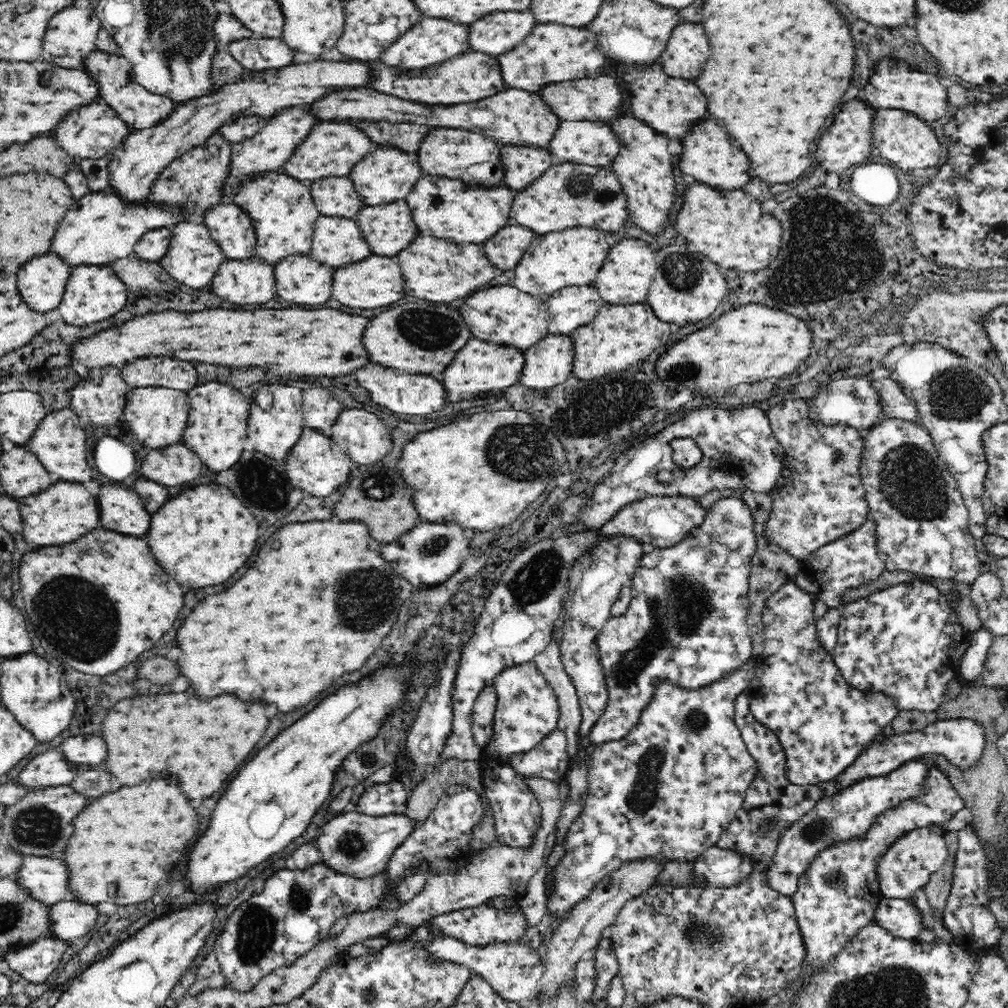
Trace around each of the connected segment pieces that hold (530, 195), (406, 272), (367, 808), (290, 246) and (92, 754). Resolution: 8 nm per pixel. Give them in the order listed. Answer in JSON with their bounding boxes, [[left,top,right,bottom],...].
[[510,162,629,234],[396,234,500,303],[356,780,407,816],[229,170,321,265],[57,736,106,770]]

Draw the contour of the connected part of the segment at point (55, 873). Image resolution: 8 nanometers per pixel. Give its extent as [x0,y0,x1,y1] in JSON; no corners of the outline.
[10,855,66,907]

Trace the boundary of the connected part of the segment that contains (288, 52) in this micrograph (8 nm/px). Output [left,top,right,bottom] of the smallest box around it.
[226,37,296,70]

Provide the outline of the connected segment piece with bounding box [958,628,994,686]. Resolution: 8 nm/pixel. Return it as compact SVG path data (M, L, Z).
M980 628L976 634L968 637L968 642L966 648L963 650L958 670L965 684L974 686L973 680L980 672L986 649L992 644L993 640L994 636L988 634L983 628Z

